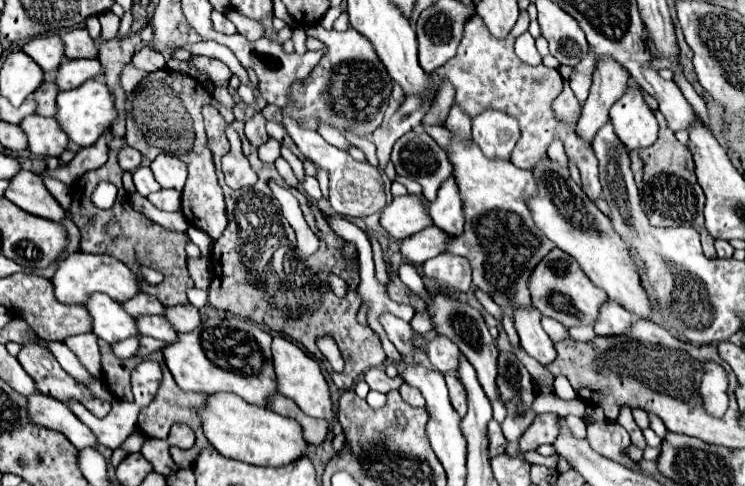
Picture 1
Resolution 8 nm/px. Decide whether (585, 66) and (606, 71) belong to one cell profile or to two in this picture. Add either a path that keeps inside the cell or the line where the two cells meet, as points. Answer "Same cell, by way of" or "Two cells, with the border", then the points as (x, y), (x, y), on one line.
Two cells, with the border (583, 104), (586, 102), (586, 99), (589, 95), (589, 90), (592, 84), (592, 75), (595, 66), (597, 66), (597, 58)

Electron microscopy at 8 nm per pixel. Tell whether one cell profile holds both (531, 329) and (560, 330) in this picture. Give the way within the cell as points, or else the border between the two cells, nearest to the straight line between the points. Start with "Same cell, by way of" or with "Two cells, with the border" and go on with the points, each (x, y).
Two cells, with the border (543, 316), (541, 318), (542, 327), (544, 328), (544, 331), (546, 331), (546, 333), (550, 336), (550, 339), (552, 339), (552, 341), (554, 342)

